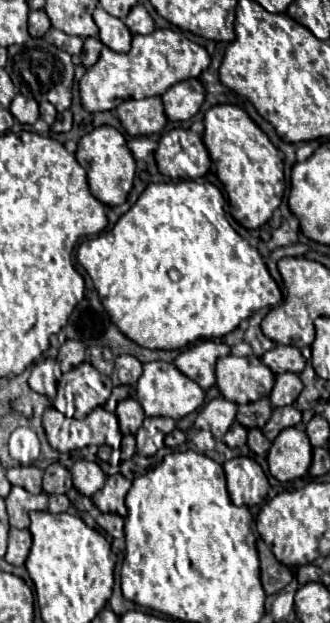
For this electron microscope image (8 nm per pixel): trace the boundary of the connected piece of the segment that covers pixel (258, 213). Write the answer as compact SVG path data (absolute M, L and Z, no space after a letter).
M215 105L205 113L203 143L217 167L217 177L223 183L229 199L229 213L247 229L265 225L273 211L281 205L285 191L283 161L269 137L235 105Z

